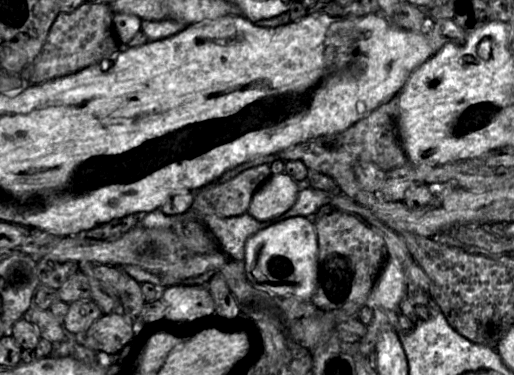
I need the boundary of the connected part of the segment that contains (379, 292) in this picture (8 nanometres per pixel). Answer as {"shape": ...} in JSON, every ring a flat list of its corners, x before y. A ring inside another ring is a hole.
{"shape":[[388,257,369,295,367,304,374,308,397,310,406,293,405,270,400,261]]}

